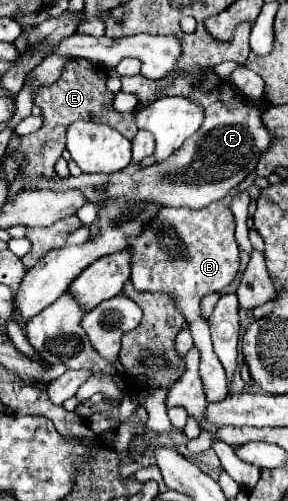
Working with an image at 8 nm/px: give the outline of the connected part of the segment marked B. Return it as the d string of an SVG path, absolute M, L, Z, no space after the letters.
M215 201L197 211L187 207L161 207L159 215L155 215L155 219L147 223L143 235L131 239L131 247L127 247L127 253L131 255L131 281L135 289L173 295L186 321L189 321L195 347L201 353L199 377L203 381L207 403L217 403L217 399L221 397L225 399L225 371L219 359L213 355L209 325L199 317L199 303L207 293L227 287L237 275L239 247L235 243L235 219L231 209L225 207L221 201Z

